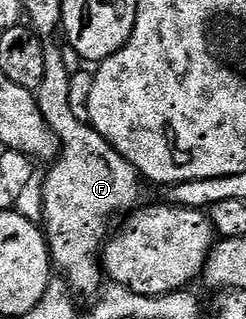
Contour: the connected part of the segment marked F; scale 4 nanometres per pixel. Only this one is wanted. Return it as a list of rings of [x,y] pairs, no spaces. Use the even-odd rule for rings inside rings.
[[[51,42],[45,43],[46,71],[42,74],[42,86],[36,88],[36,101],[38,110],[42,110],[42,118],[46,120],[46,126],[56,137],[58,155],[51,161],[48,173],[44,176],[44,189],[40,192],[40,200],[44,203],[44,220],[42,219],[42,231],[48,242],[48,254],[52,257],[52,267],[58,273],[59,279],[68,285],[73,297],[89,296],[95,298],[100,295],[102,285],[106,280],[106,273],[102,267],[102,245],[109,239],[108,227],[115,216],[123,217],[133,210],[141,207],[140,184],[142,177],[136,168],[122,158],[94,130],[87,120],[79,120],[74,115],[74,109],[70,107],[70,82],[73,69],[68,68],[60,48]]]

